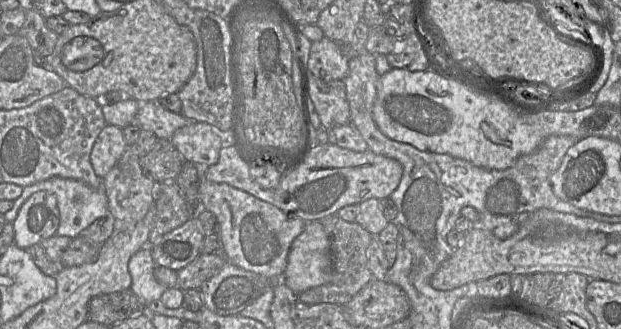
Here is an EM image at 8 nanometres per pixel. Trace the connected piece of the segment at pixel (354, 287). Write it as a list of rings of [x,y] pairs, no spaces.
[[[336,214],[319,221],[331,241],[332,277],[327,284],[308,289],[297,297],[300,302],[309,305],[321,303],[345,305],[373,279],[368,268],[367,248],[376,236],[370,234],[358,223],[344,221]]]

